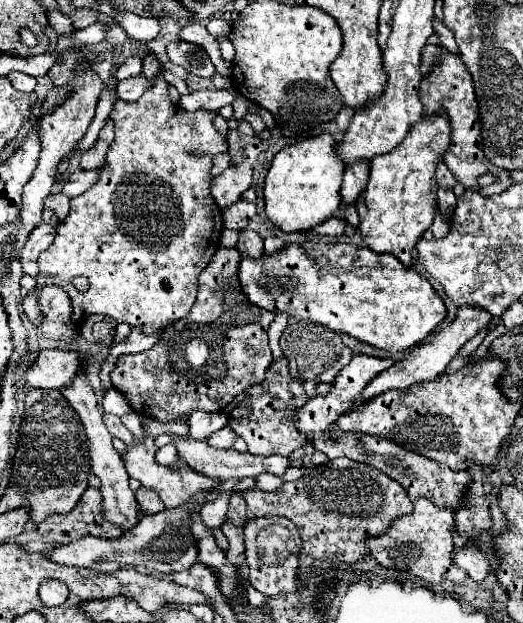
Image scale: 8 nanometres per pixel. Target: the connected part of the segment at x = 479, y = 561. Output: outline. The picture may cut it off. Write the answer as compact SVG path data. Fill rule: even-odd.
M467 546L467 550L461 548L453 556L453 564L465 568L469 578L475 582L483 582L491 570L491 562L487 560L487 556L481 550L471 550L471 546Z

